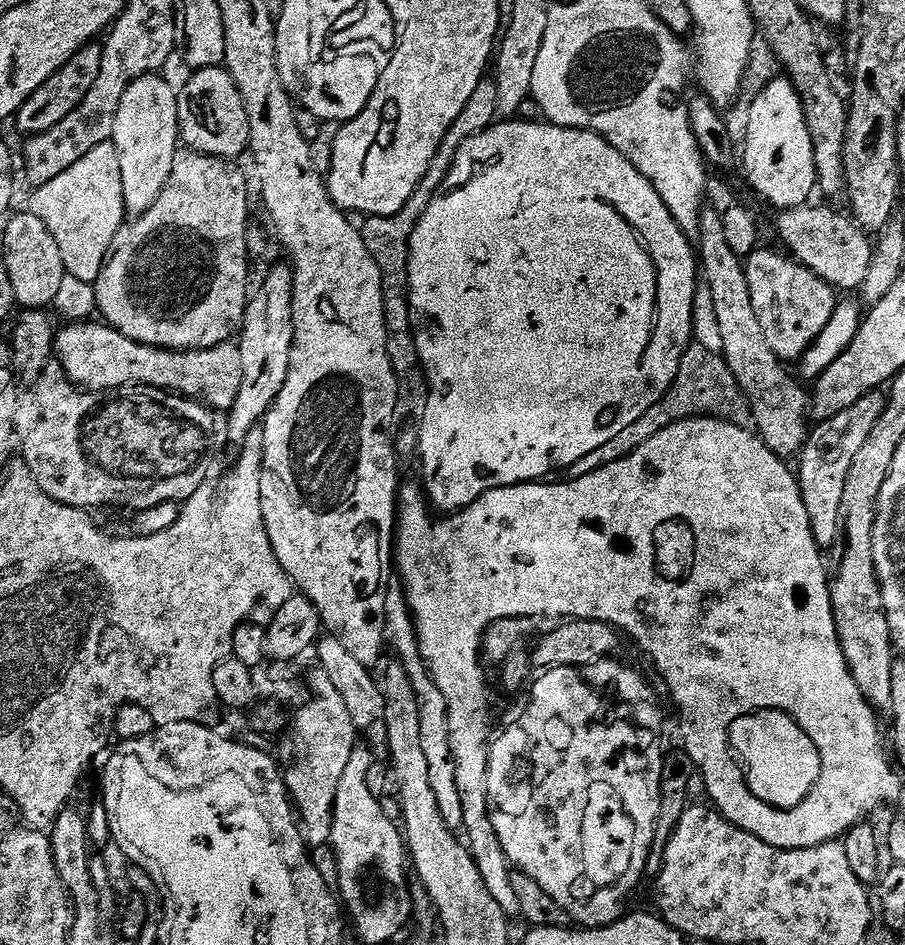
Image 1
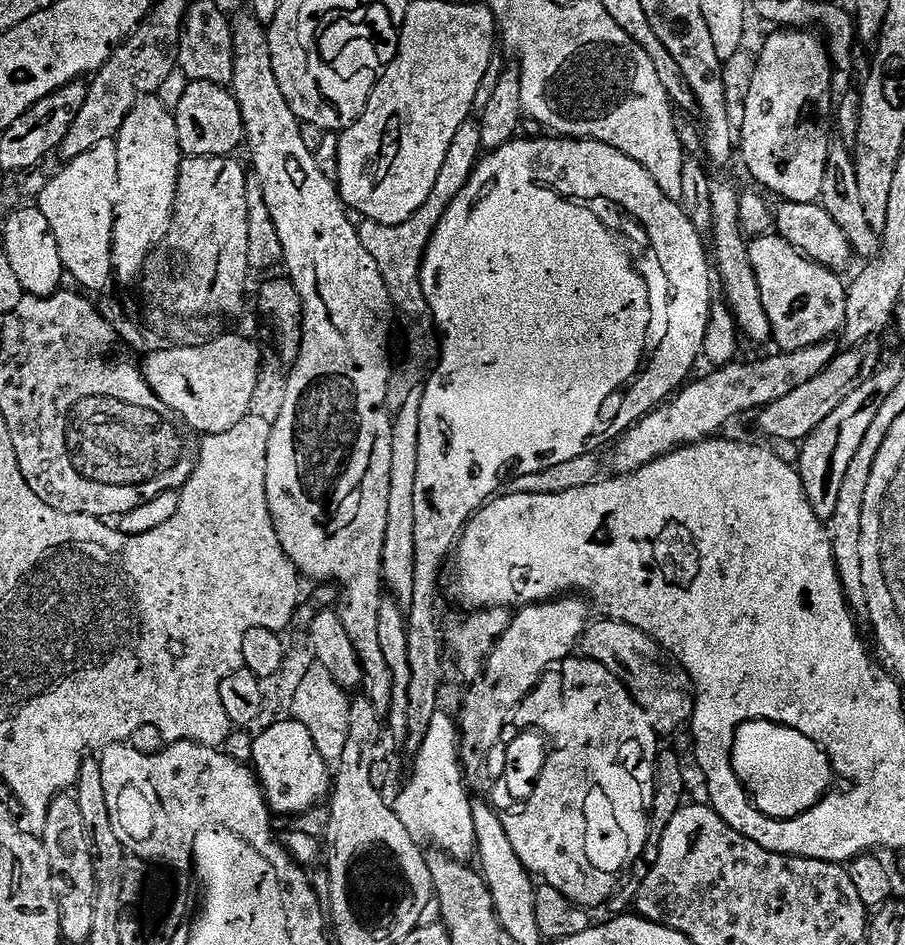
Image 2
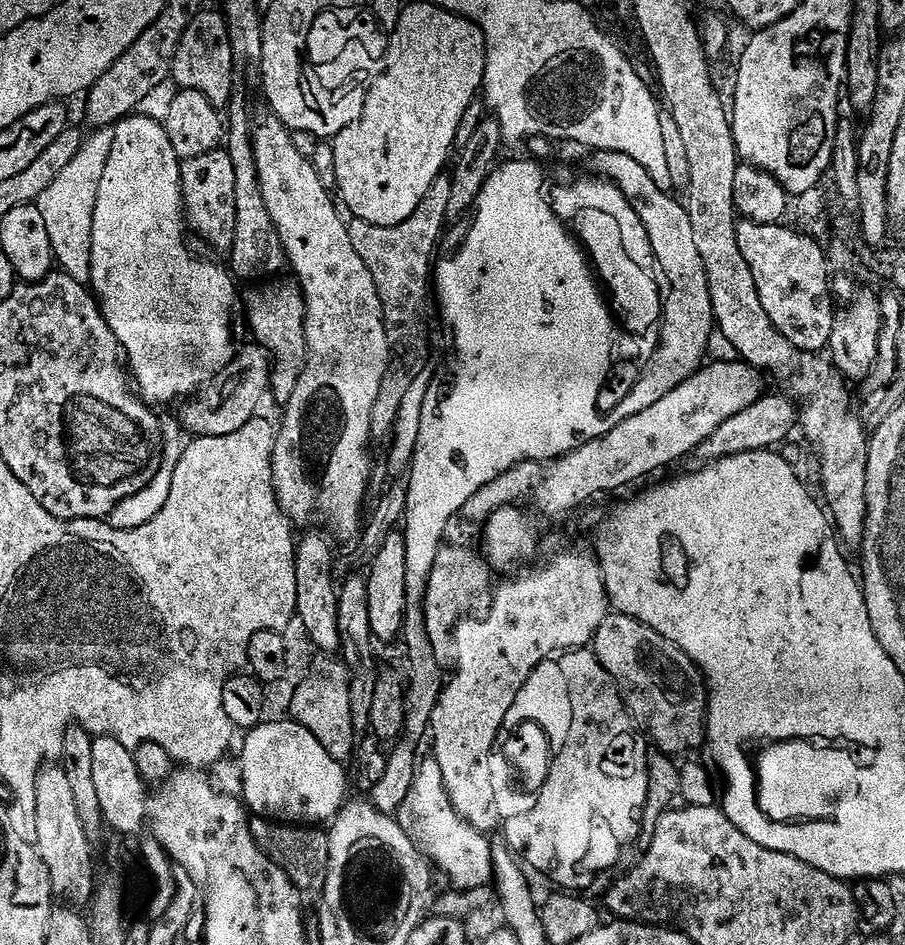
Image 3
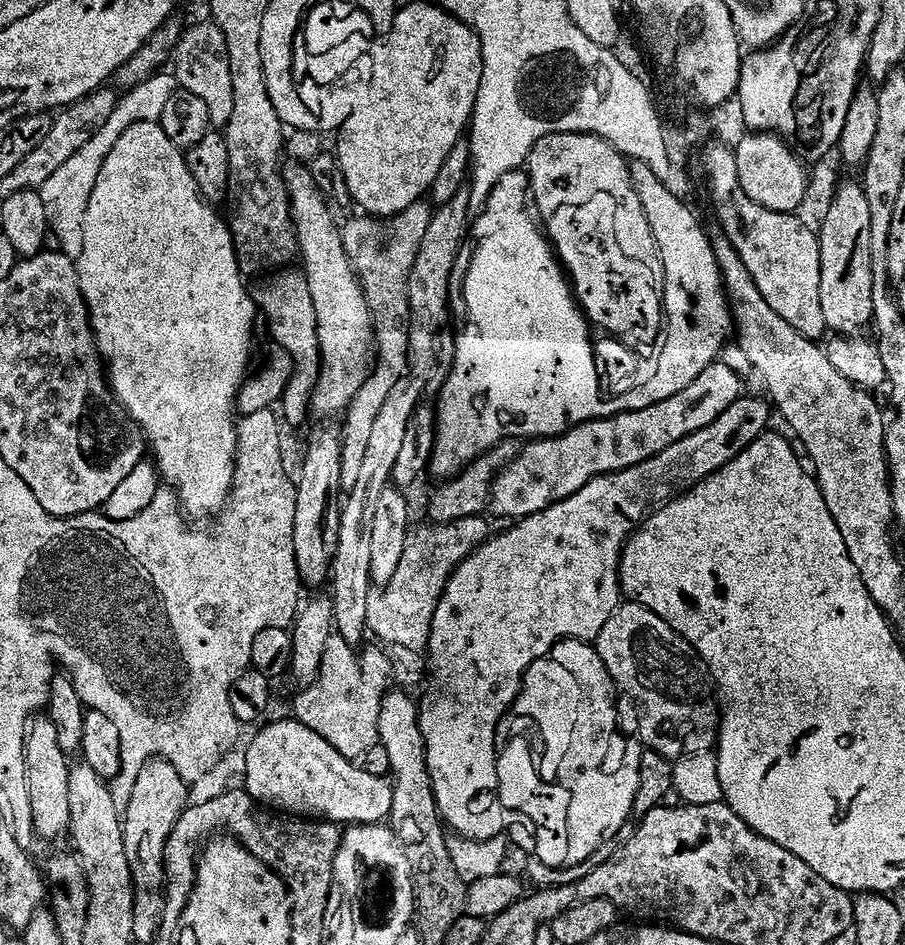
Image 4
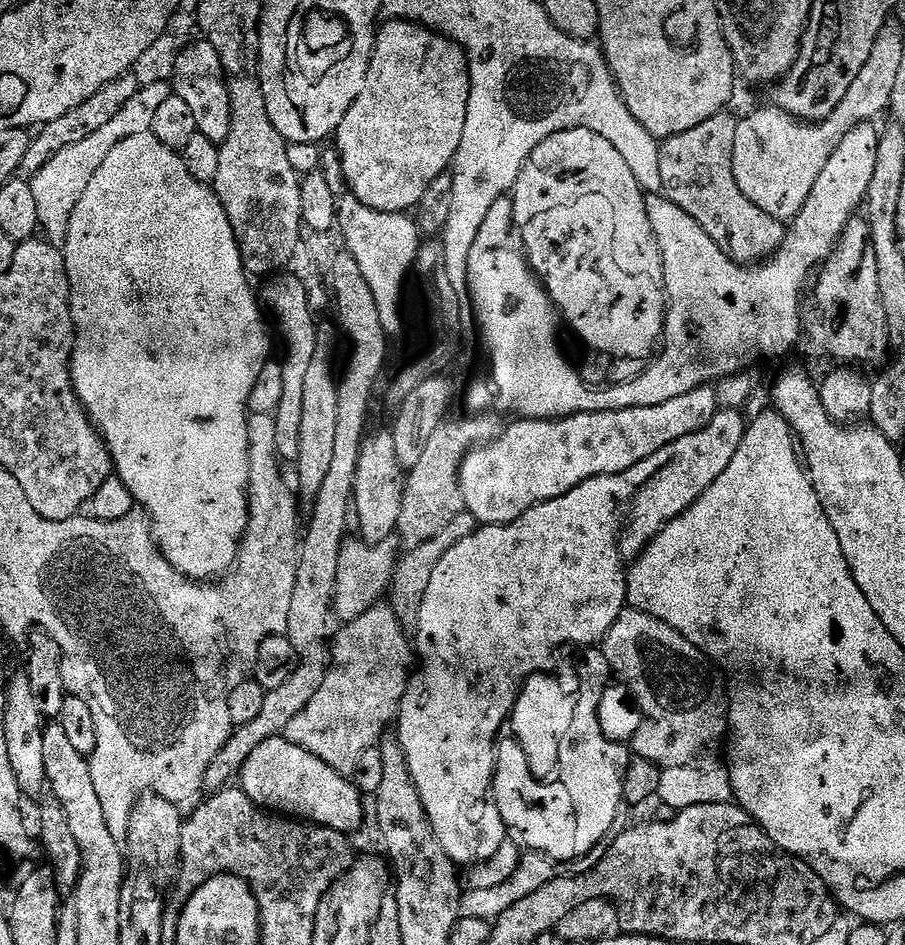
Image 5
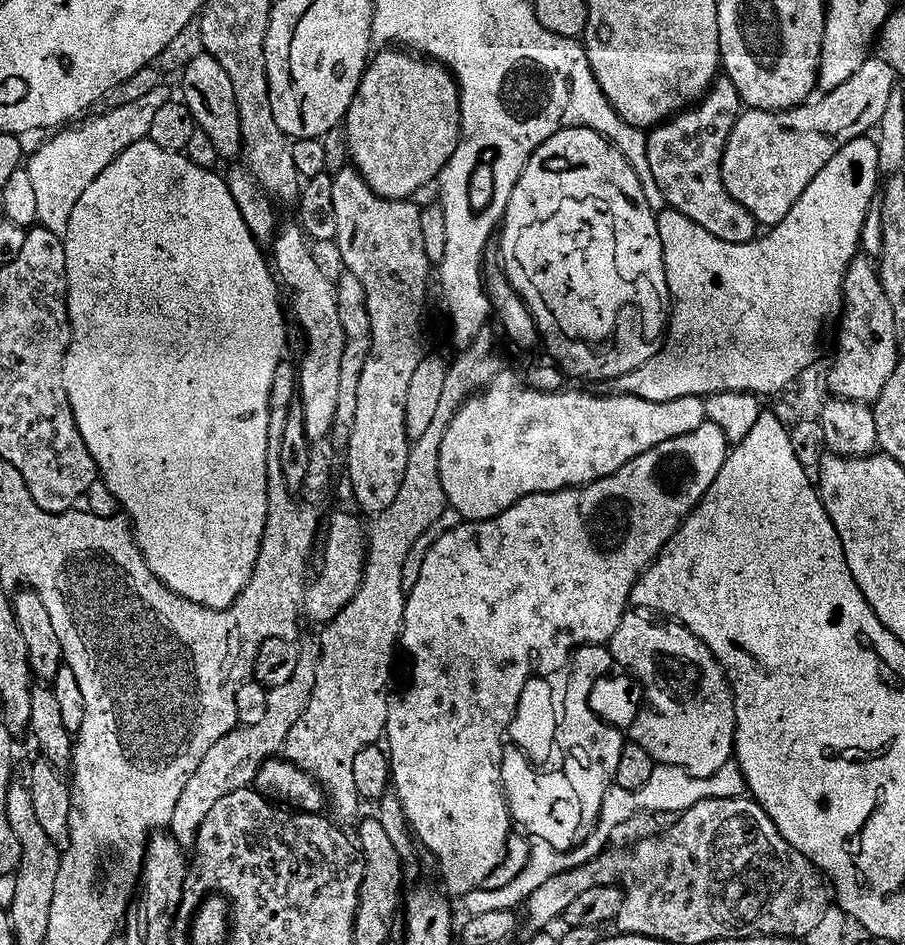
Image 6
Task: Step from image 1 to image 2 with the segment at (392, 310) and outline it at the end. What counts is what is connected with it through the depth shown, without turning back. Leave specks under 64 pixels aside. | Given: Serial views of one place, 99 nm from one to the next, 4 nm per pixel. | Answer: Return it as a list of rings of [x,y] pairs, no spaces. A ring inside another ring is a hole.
[[[469,122],[458,126],[458,134],[454,134],[454,142],[450,142],[450,150],[446,150],[446,162],[442,162],[442,170],[438,170],[438,182],[434,182],[434,190],[430,190],[430,198],[426,198],[426,202],[419,210],[401,224],[386,226],[373,220],[364,220],[358,229],[362,246],[366,246],[366,250],[370,250],[370,258],[378,262],[378,270],[386,282],[386,290],[392,300],[395,315],[397,317],[400,315],[400,332],[408,339],[400,344],[401,350],[404,351],[400,356],[401,364],[399,360],[390,374],[384,403],[389,413],[395,414],[398,410],[402,410],[414,386],[425,383],[426,369],[433,363],[433,341],[431,344],[424,339],[431,332],[433,335],[434,325],[432,314],[428,310],[428,300],[422,290],[420,267],[424,261],[424,250],[438,222],[444,216],[450,202],[464,189],[464,183],[476,169],[481,155],[479,123]]]

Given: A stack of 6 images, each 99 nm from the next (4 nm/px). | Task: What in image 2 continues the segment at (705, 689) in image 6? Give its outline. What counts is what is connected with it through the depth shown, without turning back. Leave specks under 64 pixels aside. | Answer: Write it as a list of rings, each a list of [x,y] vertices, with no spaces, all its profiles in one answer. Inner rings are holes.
[[[593,619],[580,636],[578,652],[583,659],[606,666],[606,670],[610,670],[614,678],[618,678],[628,687],[628,693],[635,698],[637,706],[650,717],[661,737],[678,731],[683,724],[685,727],[691,721],[694,707],[691,678],[657,640],[642,634],[642,630],[621,620]]]

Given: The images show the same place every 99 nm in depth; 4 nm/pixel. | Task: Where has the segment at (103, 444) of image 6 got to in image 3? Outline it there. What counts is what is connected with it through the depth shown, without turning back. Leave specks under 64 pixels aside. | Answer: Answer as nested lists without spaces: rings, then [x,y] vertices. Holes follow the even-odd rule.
[[[139,114],[125,116],[119,124],[115,125],[114,150],[110,150],[110,162],[106,162],[106,174],[102,174],[102,186],[98,188],[98,202],[94,208],[90,288],[99,303],[100,312],[106,318],[110,330],[114,330],[114,338],[120,344],[123,355],[126,357],[126,368],[134,381],[135,391],[140,399],[149,406],[172,404],[179,396],[189,395],[188,397],[191,397],[197,390],[203,389],[213,377],[223,372],[232,363],[238,352],[238,344],[232,341],[232,319],[235,318],[236,312],[238,316],[237,281],[225,265],[224,269],[222,265],[215,264],[212,260],[203,260],[202,257],[195,256],[191,246],[188,245],[188,236],[184,233],[186,213],[184,211],[184,195],[180,185],[181,163],[180,156],[174,150],[168,132],[164,129],[161,121]]]

